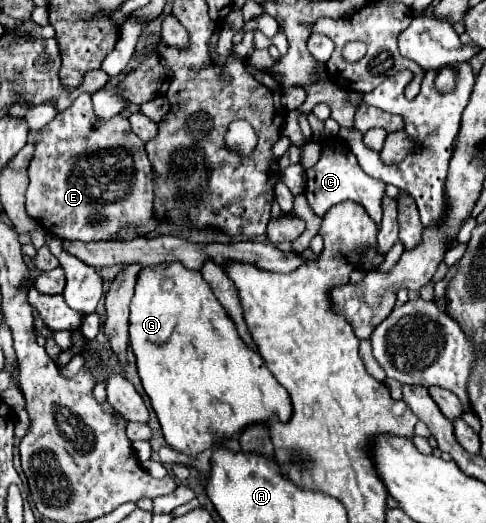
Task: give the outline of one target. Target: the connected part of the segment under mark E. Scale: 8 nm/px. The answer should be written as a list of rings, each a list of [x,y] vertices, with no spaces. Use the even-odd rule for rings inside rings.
[[[82,93],[70,107],[70,111],[64,111],[56,115],[46,127],[40,129],[36,143],[36,153],[32,157],[32,163],[28,167],[30,185],[26,191],[26,213],[36,219],[50,235],[56,235],[66,241],[116,241],[118,231],[122,227],[134,227],[138,237],[146,237],[152,233],[158,224],[152,211],[152,199],[154,199],[154,175],[148,161],[148,155],[144,151],[144,143],[133,133],[126,119],[112,117],[108,121],[98,119],[92,115],[91,95]],[[92,215],[102,215],[104,221],[100,225],[92,225],[88,219]]]

